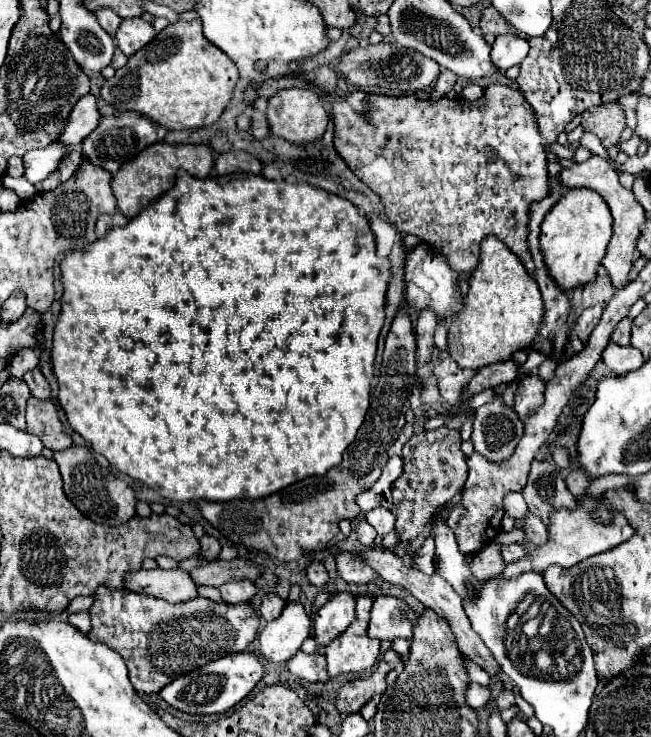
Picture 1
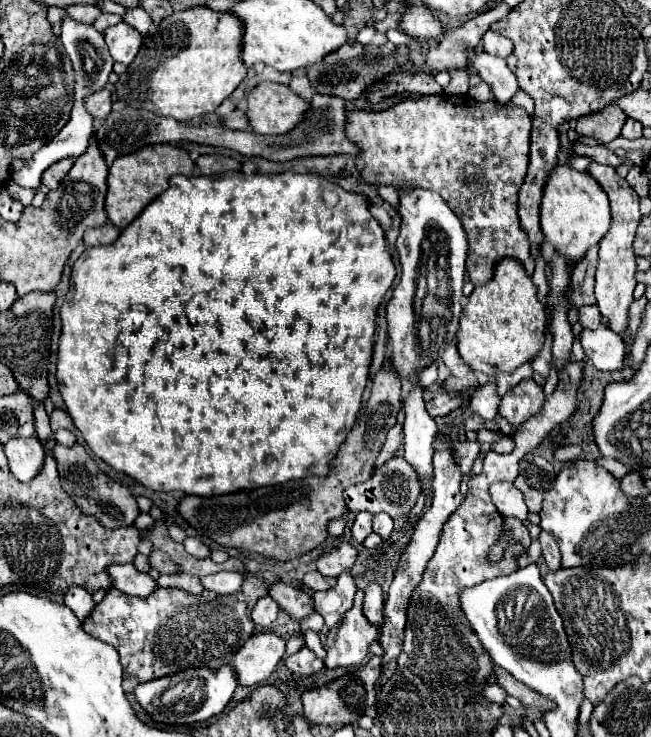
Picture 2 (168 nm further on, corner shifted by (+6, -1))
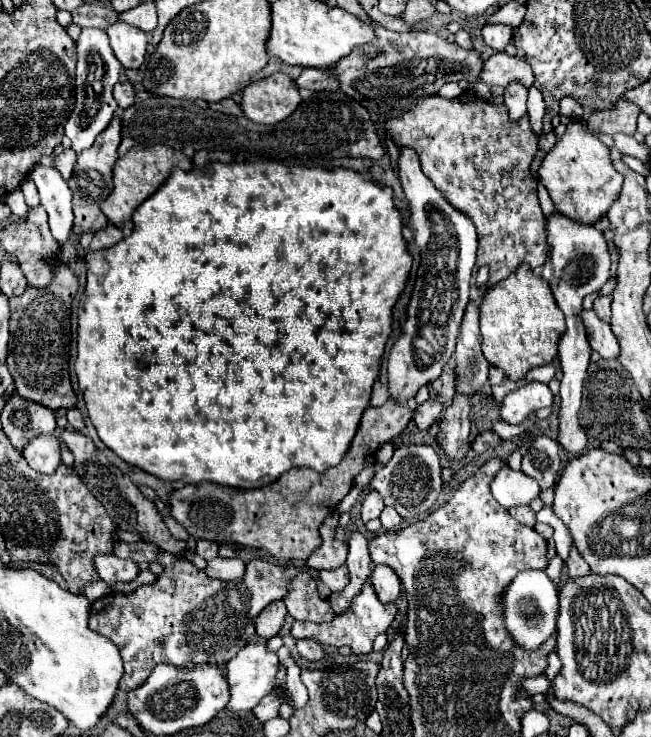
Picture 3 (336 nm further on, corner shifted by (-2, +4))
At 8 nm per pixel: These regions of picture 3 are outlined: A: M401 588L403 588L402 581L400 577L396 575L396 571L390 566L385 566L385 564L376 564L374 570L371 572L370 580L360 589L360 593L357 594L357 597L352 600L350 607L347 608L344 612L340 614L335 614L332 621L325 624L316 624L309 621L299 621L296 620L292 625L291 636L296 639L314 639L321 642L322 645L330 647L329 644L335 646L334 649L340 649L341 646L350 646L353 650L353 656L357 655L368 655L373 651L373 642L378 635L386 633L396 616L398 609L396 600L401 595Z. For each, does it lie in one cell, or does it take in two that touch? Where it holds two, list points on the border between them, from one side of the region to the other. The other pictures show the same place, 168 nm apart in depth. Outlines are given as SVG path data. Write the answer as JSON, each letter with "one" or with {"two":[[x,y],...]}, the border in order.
{"A":{"two":[[369,580],[373,585],[376,596],[381,601],[395,601]]}}

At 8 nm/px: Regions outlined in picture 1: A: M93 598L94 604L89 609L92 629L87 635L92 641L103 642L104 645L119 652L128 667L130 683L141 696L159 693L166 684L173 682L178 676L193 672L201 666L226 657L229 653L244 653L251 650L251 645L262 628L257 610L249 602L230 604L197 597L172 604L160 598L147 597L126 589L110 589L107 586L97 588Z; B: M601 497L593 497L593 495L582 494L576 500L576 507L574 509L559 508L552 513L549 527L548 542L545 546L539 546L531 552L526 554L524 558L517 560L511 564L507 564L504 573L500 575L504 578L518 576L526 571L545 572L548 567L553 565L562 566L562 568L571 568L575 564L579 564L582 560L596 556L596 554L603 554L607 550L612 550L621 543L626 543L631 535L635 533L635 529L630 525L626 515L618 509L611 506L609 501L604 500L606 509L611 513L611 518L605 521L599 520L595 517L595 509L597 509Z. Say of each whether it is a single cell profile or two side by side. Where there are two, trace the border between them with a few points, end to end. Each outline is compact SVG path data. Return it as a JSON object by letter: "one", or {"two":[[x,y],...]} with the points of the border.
{"A":"one","B":"one"}

